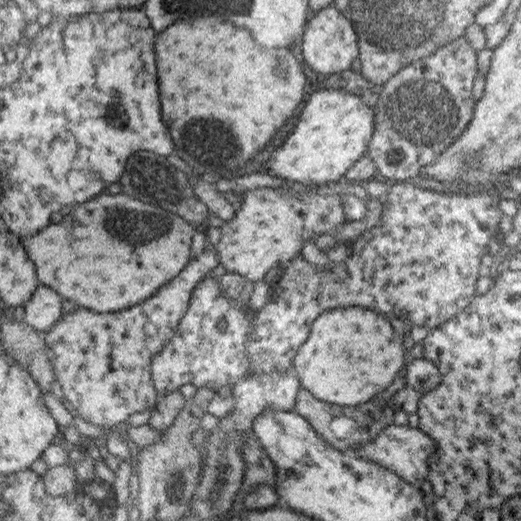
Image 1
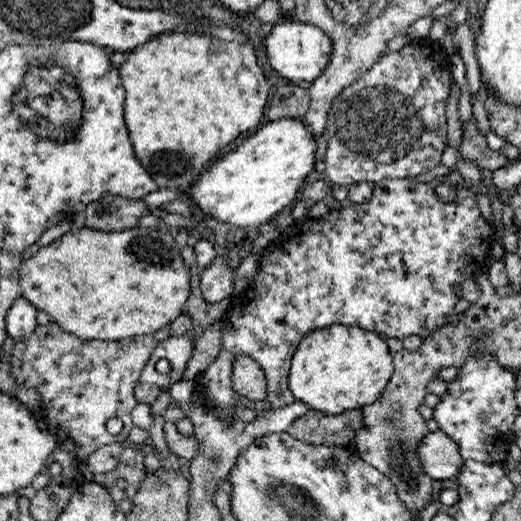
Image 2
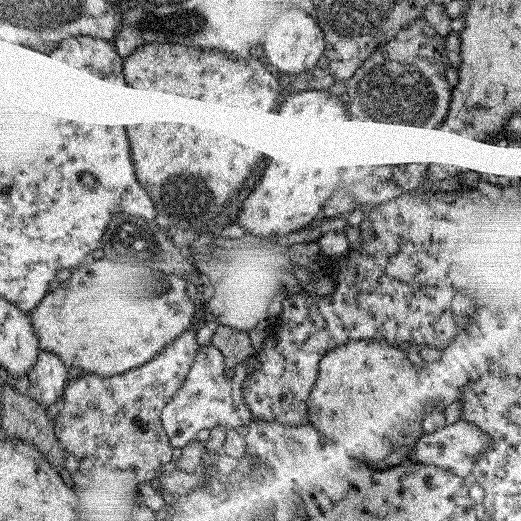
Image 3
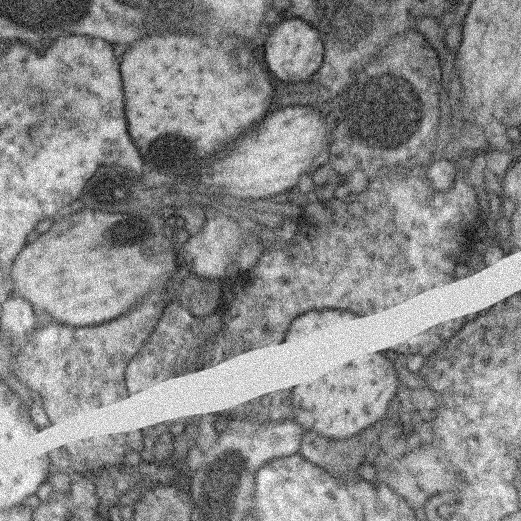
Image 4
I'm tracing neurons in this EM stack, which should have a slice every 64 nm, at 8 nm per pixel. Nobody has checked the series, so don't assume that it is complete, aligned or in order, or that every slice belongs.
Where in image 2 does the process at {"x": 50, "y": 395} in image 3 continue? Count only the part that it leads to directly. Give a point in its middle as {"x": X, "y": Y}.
{"x": 21, "y": 321}

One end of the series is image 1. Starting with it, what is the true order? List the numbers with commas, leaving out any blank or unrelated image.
1, 3, 4, 2

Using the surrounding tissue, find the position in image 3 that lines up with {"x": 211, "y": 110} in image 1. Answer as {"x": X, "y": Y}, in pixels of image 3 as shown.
{"x": 186, "y": 162}

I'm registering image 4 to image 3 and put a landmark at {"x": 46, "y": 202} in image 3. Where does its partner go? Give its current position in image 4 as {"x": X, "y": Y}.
{"x": 35, "y": 148}

